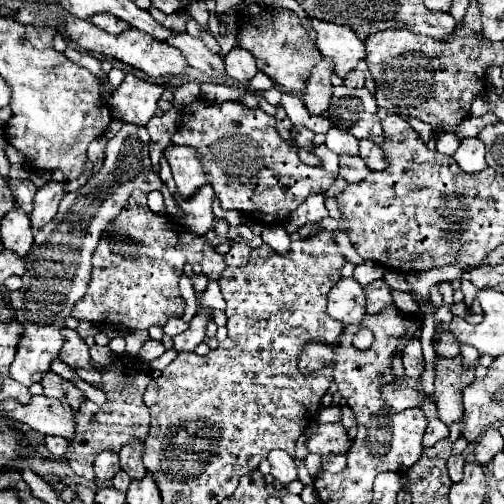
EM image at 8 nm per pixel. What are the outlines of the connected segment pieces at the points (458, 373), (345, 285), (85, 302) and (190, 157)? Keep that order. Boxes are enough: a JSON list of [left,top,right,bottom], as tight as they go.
[[435,356,475,424],[327,277,365,326],[71,192,227,330],[163,146,207,198]]

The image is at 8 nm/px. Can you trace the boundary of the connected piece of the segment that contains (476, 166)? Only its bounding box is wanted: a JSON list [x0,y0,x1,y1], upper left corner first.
[453,138,487,172]

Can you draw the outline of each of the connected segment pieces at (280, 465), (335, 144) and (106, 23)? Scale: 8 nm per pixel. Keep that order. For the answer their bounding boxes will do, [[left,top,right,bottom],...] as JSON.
[[267,450,297,484],[325,128,359,154],[89,14,129,34]]

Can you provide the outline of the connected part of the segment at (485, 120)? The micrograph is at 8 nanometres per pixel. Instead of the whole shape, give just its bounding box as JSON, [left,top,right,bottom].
[455,114,497,136]

